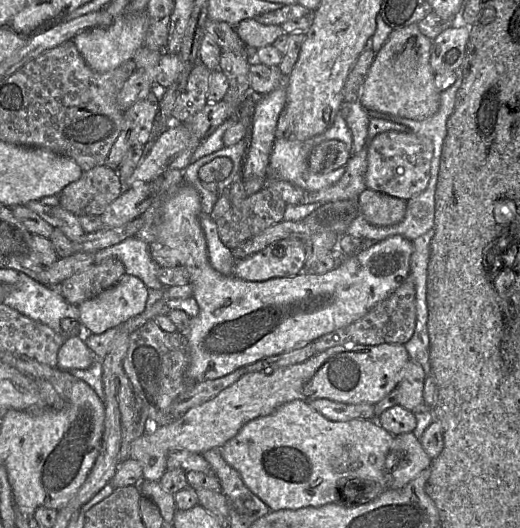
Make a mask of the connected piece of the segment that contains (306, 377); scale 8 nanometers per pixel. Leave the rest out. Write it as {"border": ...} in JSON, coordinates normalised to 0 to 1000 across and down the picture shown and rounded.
{"border":[[[662,652],[606,670],[577,689],[521,705],[473,706],[410,756],[367,773],[321,805],[292,809],[260,831],[250,864],[271,877],[275,907],[306,913],[321,890],[321,866],[329,856],[360,852],[390,860],[408,848],[425,848],[477,799],[519,786],[548,763],[633,756],[663,765],[723,767],[763,733],[771,703],[787,682],[773,652]]]}

